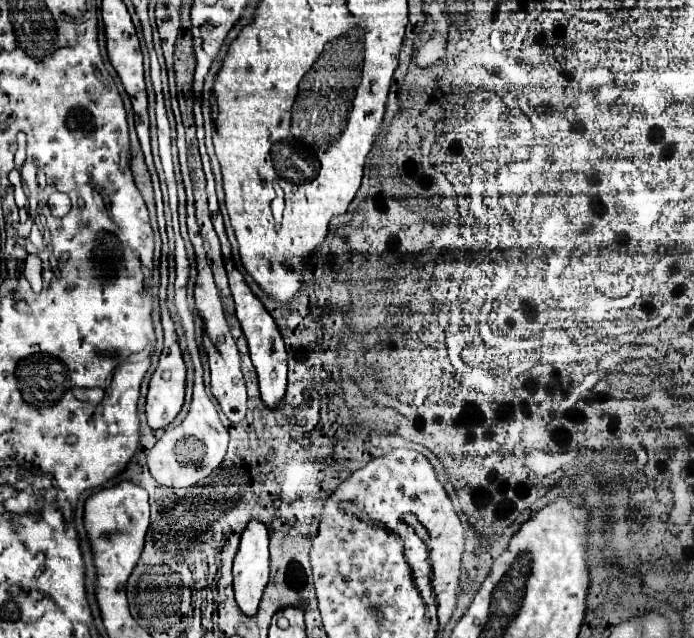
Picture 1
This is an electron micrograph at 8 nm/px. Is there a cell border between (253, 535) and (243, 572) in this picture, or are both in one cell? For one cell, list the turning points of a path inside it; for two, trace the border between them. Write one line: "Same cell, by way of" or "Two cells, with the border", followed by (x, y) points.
Same cell, by way of (249, 555)

